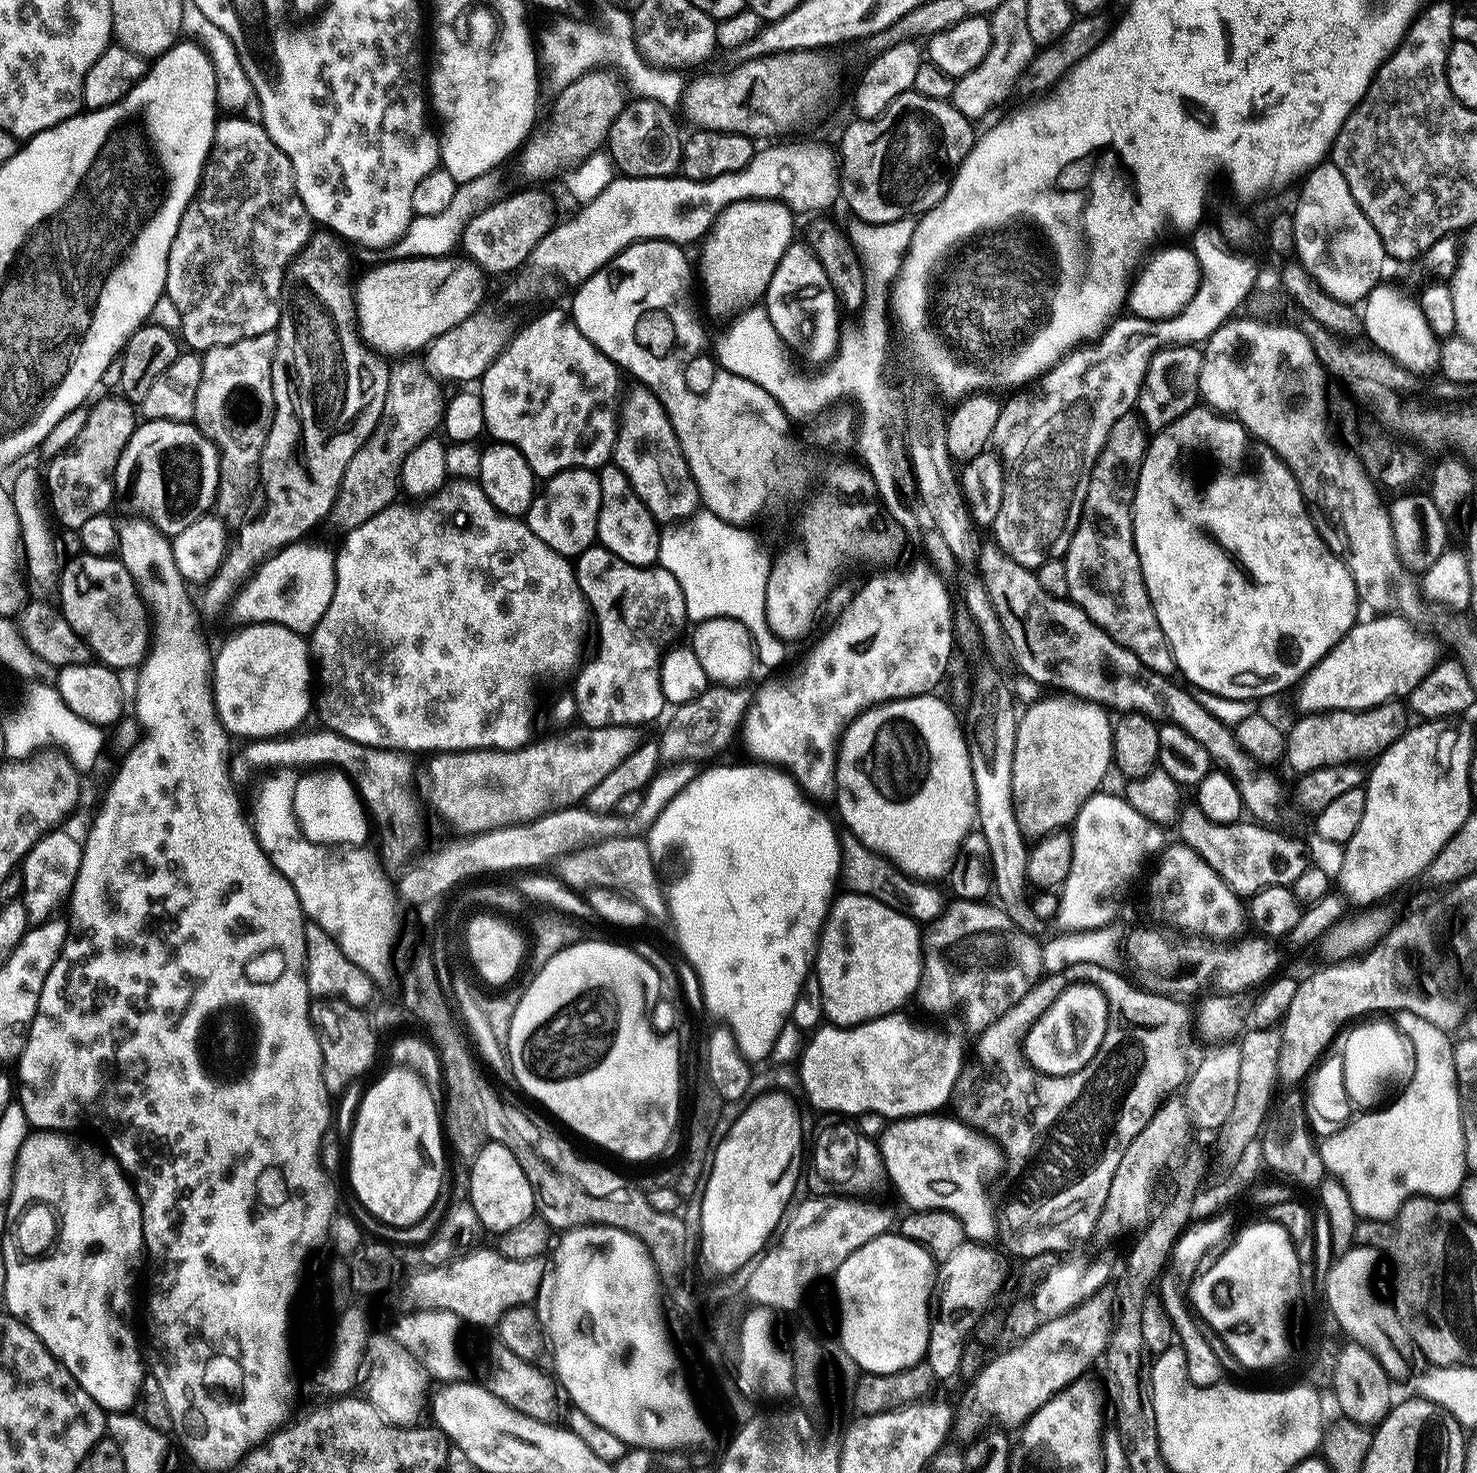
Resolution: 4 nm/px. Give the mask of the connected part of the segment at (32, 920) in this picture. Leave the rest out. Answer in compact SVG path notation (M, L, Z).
M49 830L44 837L24 855L22 869L24 872L24 887L22 902L26 906L26 918L29 925L45 924L47 920L57 915L56 907L72 895L72 887L78 878L80 869L80 853L82 844L68 832Z

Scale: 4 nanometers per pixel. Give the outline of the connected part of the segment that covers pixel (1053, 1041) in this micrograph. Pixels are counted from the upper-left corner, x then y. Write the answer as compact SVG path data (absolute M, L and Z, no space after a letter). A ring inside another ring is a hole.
M1071 984L1024 1036L1022 1055L1028 1062L1034 1062L1037 1071L1044 1072L1042 1064L1050 1064L1060 1056L1072 1058L1070 1052L1078 1050L1082 1066L1082 1042L1090 1038L1092 1032L1106 1034L1107 1018L1107 1002L1102 990L1092 984Z

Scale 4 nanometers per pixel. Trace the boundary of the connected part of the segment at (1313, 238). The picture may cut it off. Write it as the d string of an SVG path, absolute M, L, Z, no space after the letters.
M1330 162L1319 163L1307 173L1302 183L1304 183L1304 188L1298 204L1299 210L1293 211L1295 255L1298 262L1331 297L1344 303L1359 303L1368 296L1370 290L1376 287L1383 277L1381 276L1382 266L1384 260L1387 261L1388 255L1382 246L1378 232L1354 202L1342 172Z

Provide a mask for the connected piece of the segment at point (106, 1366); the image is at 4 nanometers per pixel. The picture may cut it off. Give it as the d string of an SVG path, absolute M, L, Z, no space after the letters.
M36 1130L22 1142L13 1170L12 1191L6 1201L8 1229L4 1232L4 1300L8 1303L7 1311L32 1327L50 1354L63 1364L65 1370L90 1394L90 1398L94 1398L94 1402L98 1402L109 1413L119 1414L129 1411L133 1407L131 1404L137 1403L146 1377L144 1360L140 1357L140 1340L128 1321L128 1315L132 1312L132 1291L136 1288L136 1271L140 1263L145 1263L146 1249L140 1197L136 1194L133 1181L120 1167L116 1157L103 1147L100 1148L84 1140L75 1140L72 1134L64 1130Z

